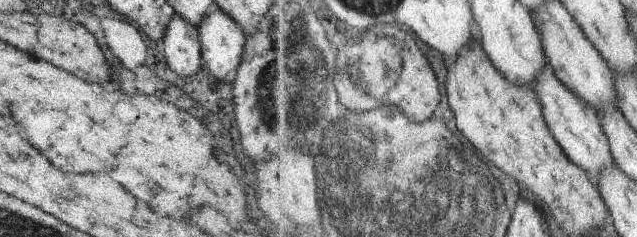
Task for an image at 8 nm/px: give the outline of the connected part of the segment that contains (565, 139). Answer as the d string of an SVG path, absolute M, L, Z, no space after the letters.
M548 64L544 67L544 71L540 73L534 90L538 93L548 126L564 153L576 165L580 165L584 171L587 171L593 180L598 178L598 175L602 177L602 171L610 169L614 165L615 158L613 157L610 139L604 132L597 111L590 105L586 105L586 101L582 97L578 97L574 91L568 89L556 77L556 73Z

